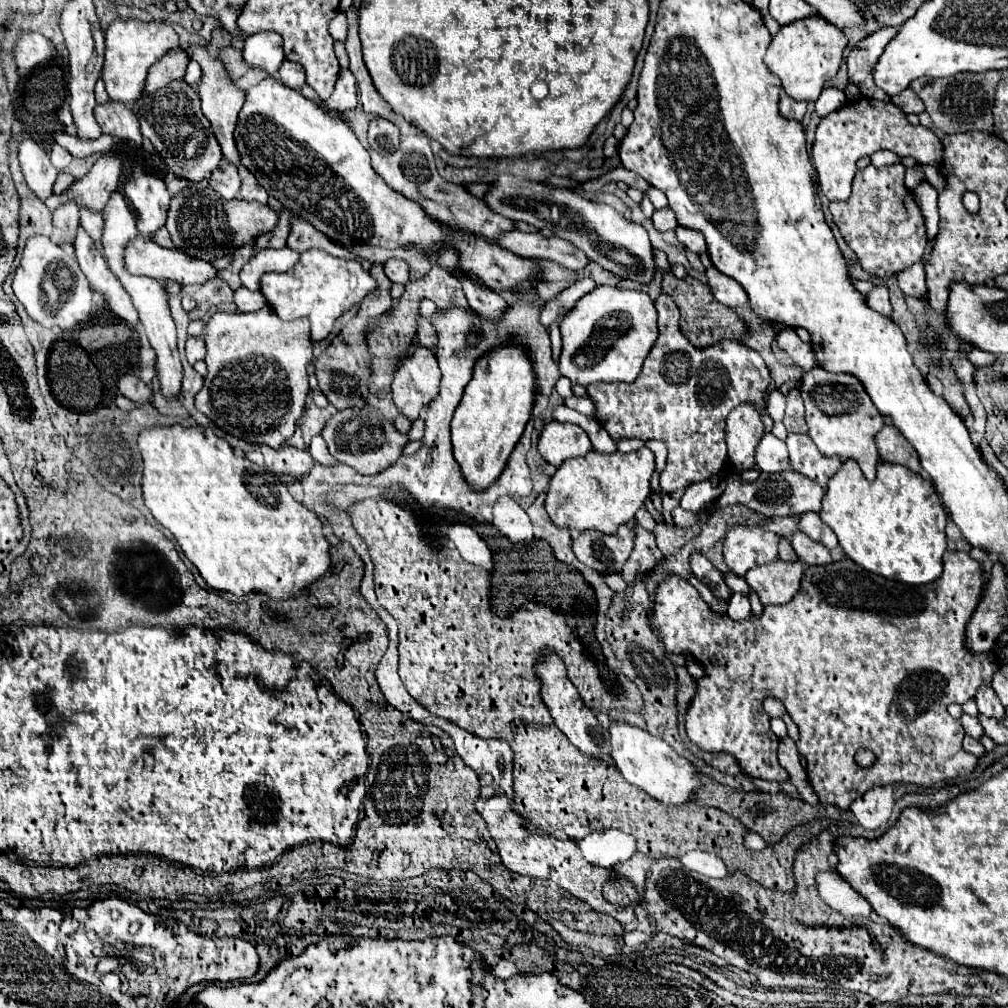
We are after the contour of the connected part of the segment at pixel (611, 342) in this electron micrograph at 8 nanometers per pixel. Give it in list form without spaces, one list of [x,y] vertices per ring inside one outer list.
[[[595,287],[591,293],[581,297],[575,307],[565,315],[559,325],[563,335],[563,351],[559,357],[559,373],[565,375],[573,385],[579,383],[587,387],[595,381],[625,381],[631,383],[637,379],[643,359],[657,339],[657,311],[647,293],[617,289],[617,287]]]

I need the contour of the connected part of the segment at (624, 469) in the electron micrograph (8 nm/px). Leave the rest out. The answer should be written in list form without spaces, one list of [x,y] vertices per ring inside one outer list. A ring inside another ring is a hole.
[[[641,447],[631,453],[599,453],[589,451],[583,457],[567,459],[551,477],[545,509],[551,521],[559,527],[573,527],[577,531],[595,529],[615,533],[617,525],[629,523],[637,509],[645,503],[651,485],[649,479],[655,469],[655,455]]]

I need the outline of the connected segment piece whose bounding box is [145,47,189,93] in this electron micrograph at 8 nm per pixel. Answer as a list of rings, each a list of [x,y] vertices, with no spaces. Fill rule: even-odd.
[[[177,47],[177,51],[171,51],[169,55],[163,55],[153,69],[149,69],[149,77],[147,77],[147,93],[153,93],[161,87],[165,87],[169,81],[179,79],[185,75],[189,63],[189,53],[181,47]]]

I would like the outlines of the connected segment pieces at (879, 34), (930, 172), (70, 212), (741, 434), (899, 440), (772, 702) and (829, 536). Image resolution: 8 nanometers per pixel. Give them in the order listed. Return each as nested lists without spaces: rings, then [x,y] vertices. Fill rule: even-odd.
[[[883,27],[871,35],[867,35],[865,39],[861,39],[849,53],[847,57],[847,67],[849,67],[849,81],[861,87],[861,93],[865,97],[871,99],[879,99],[879,101],[889,101],[889,95],[885,95],[885,91],[881,91],[871,77],[873,65],[877,63],[877,59],[881,57],[885,45],[895,37],[897,29],[895,27]]]
[[[921,165],[921,169],[923,169],[923,173],[925,173],[925,179],[927,179],[927,181],[937,189],[937,191],[941,191],[943,185],[945,185],[943,175],[941,175],[935,167],[931,167],[931,165]]]
[[[69,199],[61,207],[57,207],[53,211],[53,225],[63,231],[63,239],[67,243],[73,243],[73,237],[75,237],[77,225],[79,225],[79,209],[77,209],[77,203],[73,203]]]
[[[741,403],[729,413],[727,449],[729,449],[729,461],[731,461],[729,465],[733,473],[755,469],[753,453],[763,433],[765,433],[765,427],[753,403]]]
[[[885,425],[875,435],[875,443],[877,443],[877,449],[879,449],[881,461],[899,463],[899,465],[909,467],[911,471],[919,471],[917,451],[911,447],[911,443],[893,425]]]
[[[765,699],[765,703],[763,703],[763,709],[765,709],[765,713],[769,715],[769,717],[785,717],[785,707],[783,707],[783,703],[781,701],[777,701],[777,699]]]
[[[803,513],[803,515],[799,517],[799,529],[801,529],[807,537],[823,543],[827,549],[833,549],[833,547],[839,545],[835,533],[821,521],[821,517],[819,517],[817,513]]]

